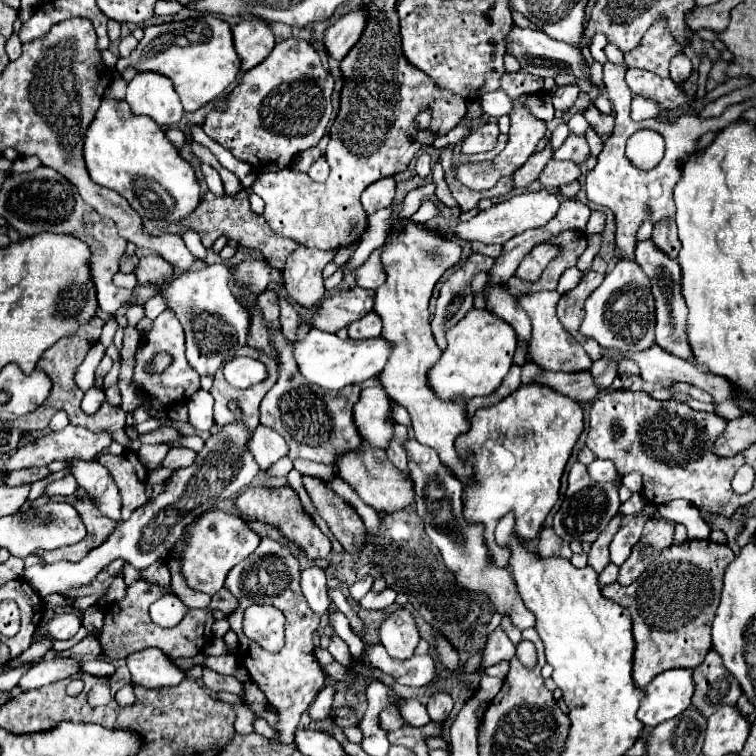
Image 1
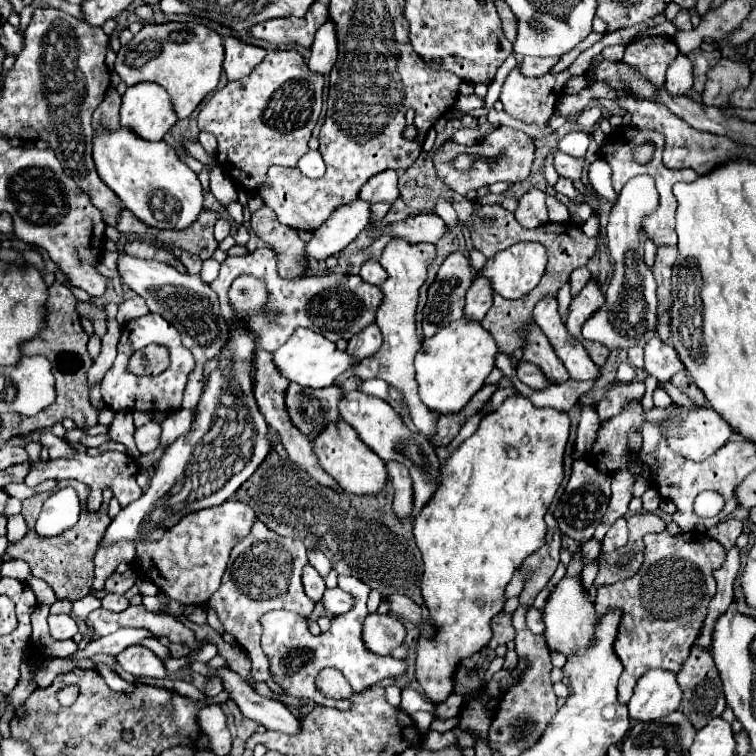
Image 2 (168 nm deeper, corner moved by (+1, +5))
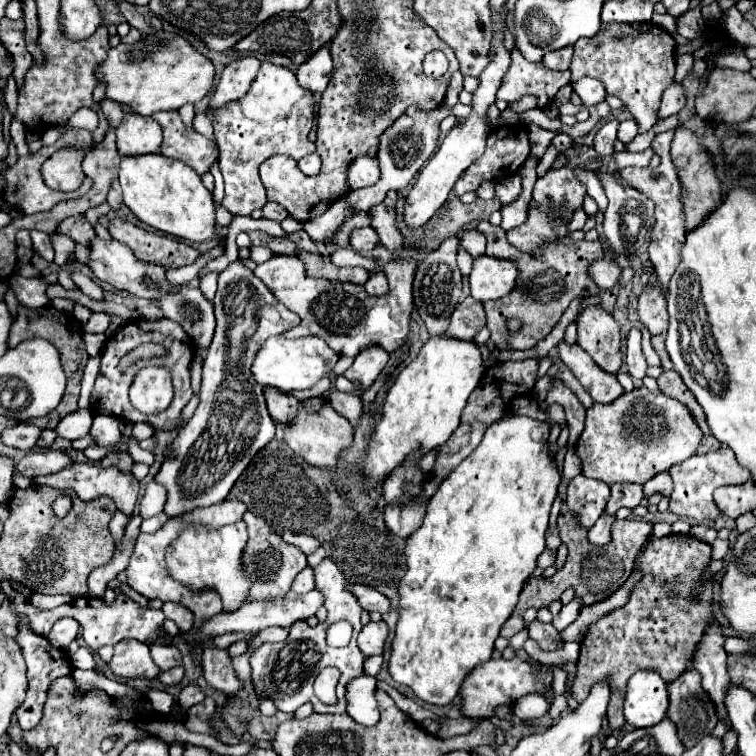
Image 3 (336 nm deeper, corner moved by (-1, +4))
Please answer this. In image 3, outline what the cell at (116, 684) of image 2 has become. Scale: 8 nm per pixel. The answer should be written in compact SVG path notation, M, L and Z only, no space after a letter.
M150 690L147 693L147 699L151 701L155 711L163 714L169 714L173 705L175 705L173 698L166 691Z

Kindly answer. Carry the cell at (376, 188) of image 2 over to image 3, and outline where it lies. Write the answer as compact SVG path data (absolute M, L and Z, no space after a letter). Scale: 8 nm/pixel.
M359 156L347 168L347 194L357 188L371 186L379 180L379 166L377 160L371 156Z

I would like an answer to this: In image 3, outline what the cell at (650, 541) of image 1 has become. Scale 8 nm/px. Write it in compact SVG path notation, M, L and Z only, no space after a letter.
M571 512L561 514L557 526L559 526L561 540L569 546L567 562L551 578L537 576L537 578L529 580L529 584L523 588L523 592L519 596L519 604L515 606L513 614L509 616L509 620L501 628L501 636L505 636L505 638L511 638L511 636L517 633L517 630L521 630L525 626L523 612L527 608L531 608L531 606L535 606L535 608L547 608L553 600L559 600L561 594L567 588L573 588L575 596L581 598L581 602L585 606L609 598L629 578L629 574L633 572L635 558L637 558L641 546L647 542L647 538L651 534L651 528L653 528L649 522L643 522L643 520L615 520L613 526L611 526L611 542L605 544L605 546L593 546L585 538L587 528L581 526L581 522L579 522L579 518L575 518L575 514L571 514Z

